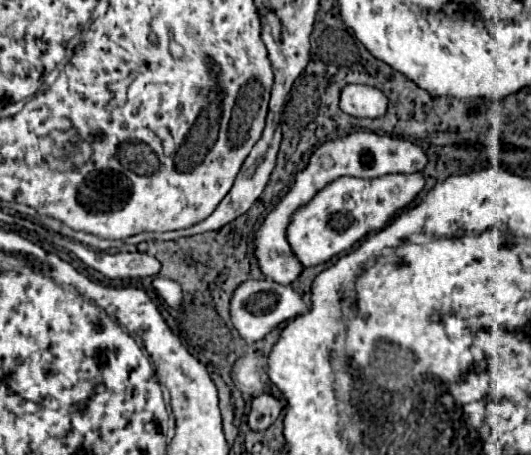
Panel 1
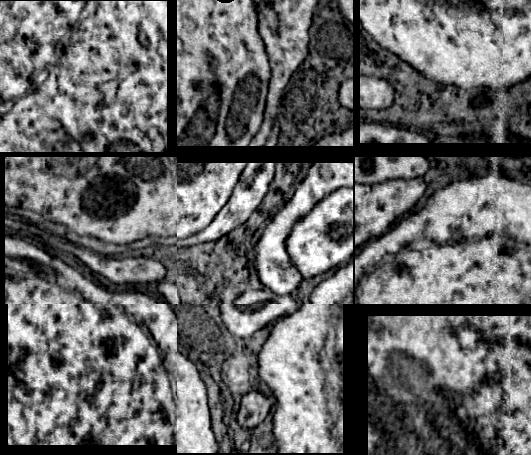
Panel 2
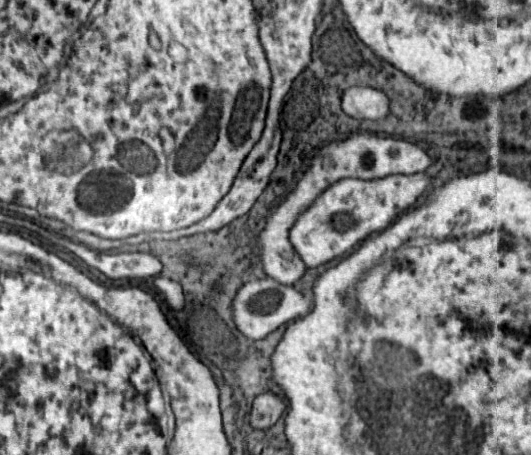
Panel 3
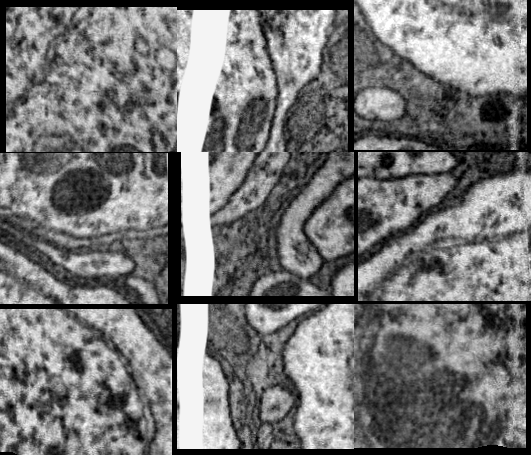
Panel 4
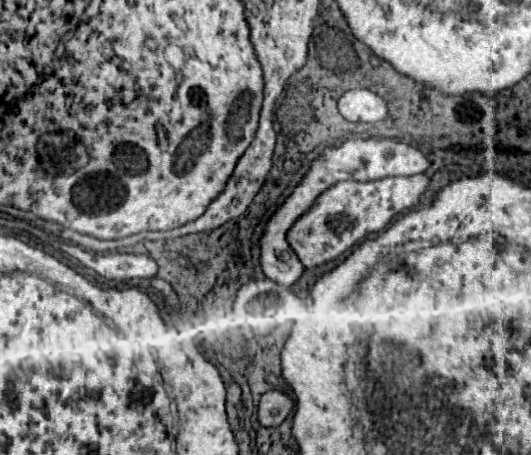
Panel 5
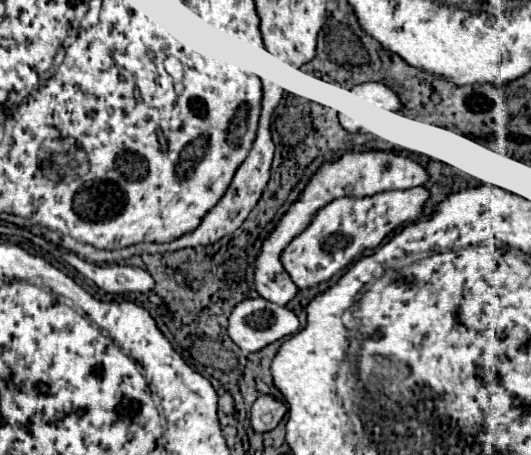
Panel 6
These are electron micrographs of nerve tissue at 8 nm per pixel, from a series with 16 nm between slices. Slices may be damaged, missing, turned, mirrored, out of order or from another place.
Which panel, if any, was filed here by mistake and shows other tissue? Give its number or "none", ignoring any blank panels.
none

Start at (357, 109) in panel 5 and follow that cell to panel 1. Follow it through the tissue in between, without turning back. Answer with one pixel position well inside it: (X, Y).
(359, 101)

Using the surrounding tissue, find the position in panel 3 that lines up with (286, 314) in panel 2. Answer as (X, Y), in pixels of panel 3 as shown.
(297, 316)

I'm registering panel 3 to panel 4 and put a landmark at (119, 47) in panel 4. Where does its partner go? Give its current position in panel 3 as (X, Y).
(133, 43)

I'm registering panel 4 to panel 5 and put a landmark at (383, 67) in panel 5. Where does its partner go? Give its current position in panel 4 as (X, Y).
(406, 66)

